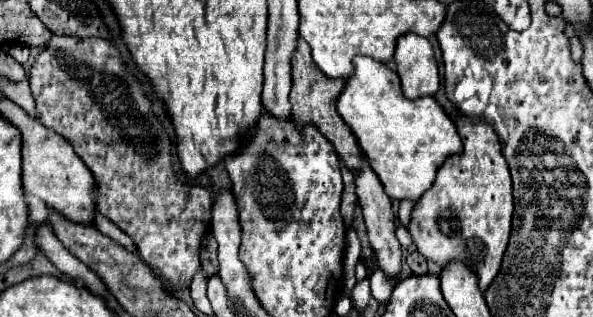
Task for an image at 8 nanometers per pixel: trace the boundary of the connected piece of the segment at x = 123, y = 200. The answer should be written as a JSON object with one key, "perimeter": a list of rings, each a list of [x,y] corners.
{"perimeter":[[[52,35],[50,41],[44,45],[44,49],[36,55],[36,61],[30,69],[30,89],[32,89],[32,97],[36,101],[36,117],[42,125],[54,129],[56,133],[60,133],[64,139],[68,139],[76,151],[76,155],[86,163],[86,167],[90,169],[94,183],[96,183],[96,211],[106,215],[112,223],[116,223],[138,247],[142,259],[150,265],[156,267],[166,281],[176,289],[184,289],[190,285],[194,273],[200,269],[200,237],[210,229],[210,219],[212,219],[212,195],[208,189],[202,189],[198,185],[190,185],[190,183],[182,183],[178,181],[176,173],[172,171],[172,141],[168,139],[168,133],[164,131],[164,127],[160,123],[156,123],[154,113],[152,113],[152,103],[150,99],[144,95],[142,85],[124,69],[122,59],[118,49],[114,49],[108,41],[98,39],[98,37],[88,37],[88,39],[80,39],[80,37],[66,37],[66,35]]]}

